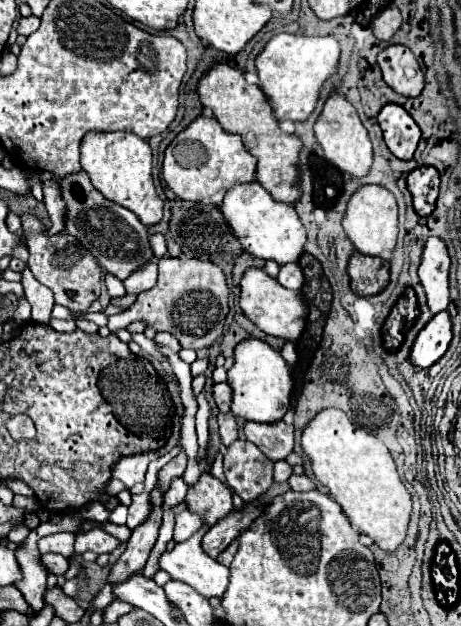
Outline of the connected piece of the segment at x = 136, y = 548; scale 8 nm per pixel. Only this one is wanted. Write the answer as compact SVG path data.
M156 487L152 491L152 513L146 523L138 525L132 531L132 537L126 545L126 551L114 563L108 575L108 583L124 583L130 575L136 575L144 569L144 563L156 543L158 529L162 523L162 491Z

